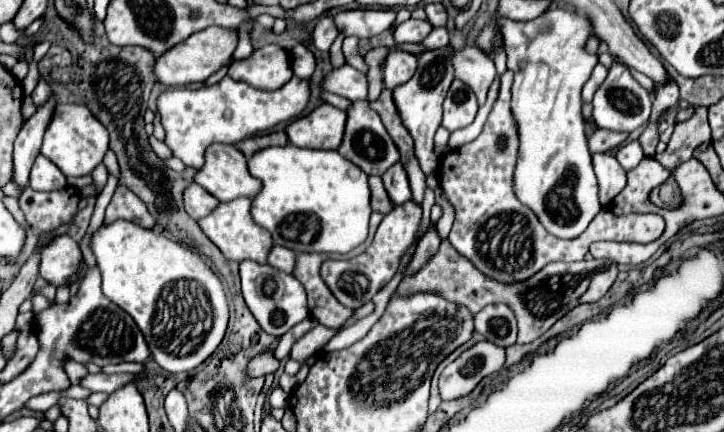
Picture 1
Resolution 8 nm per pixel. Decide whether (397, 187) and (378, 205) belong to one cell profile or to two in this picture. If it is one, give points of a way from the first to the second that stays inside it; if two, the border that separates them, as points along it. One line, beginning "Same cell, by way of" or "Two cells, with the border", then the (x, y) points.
Two cells, with the border (381, 176), (382, 181), (384, 182), (384, 187), (387, 189), (388, 195), (390, 196), (390, 199), (392, 200), (392, 203), (394, 203), (395, 206)

